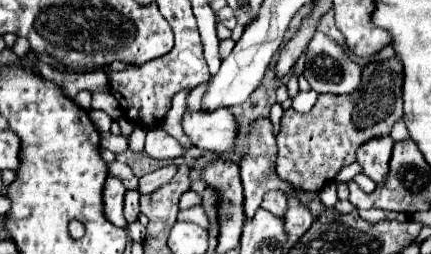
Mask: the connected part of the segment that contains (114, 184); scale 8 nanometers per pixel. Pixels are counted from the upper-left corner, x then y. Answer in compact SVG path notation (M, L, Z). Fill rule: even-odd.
M109 175L105 181L105 191L103 191L103 201L105 201L105 217L117 225L117 227L127 227L127 221L123 217L123 199L125 199L125 185L119 177Z

